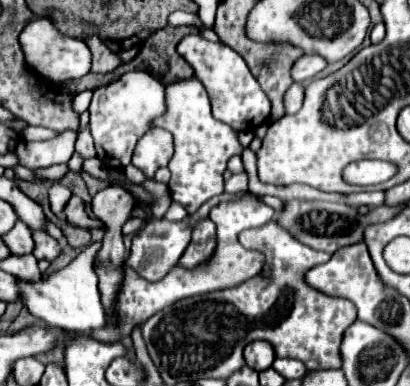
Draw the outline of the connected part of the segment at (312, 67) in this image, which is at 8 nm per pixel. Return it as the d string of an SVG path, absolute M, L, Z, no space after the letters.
M304 55L300 57L300 61L296 61L296 67L292 69L292 77L294 81L310 81L314 79L320 71L324 71L328 65L328 61L320 55Z

